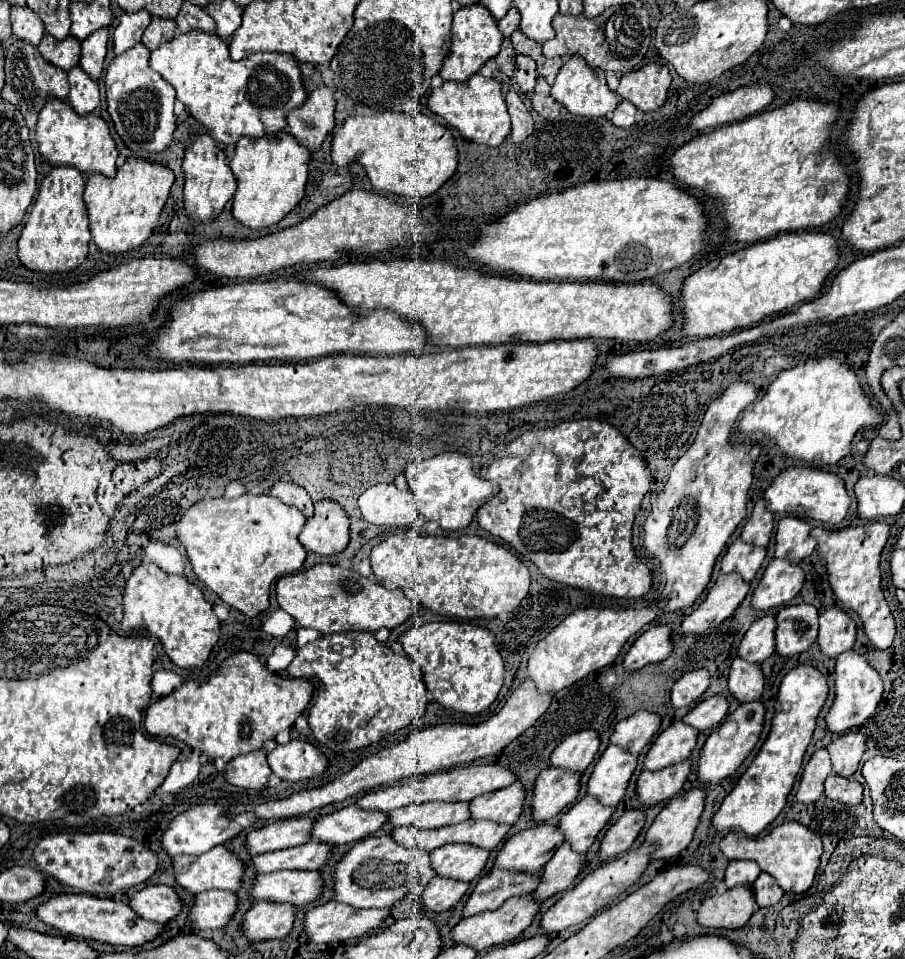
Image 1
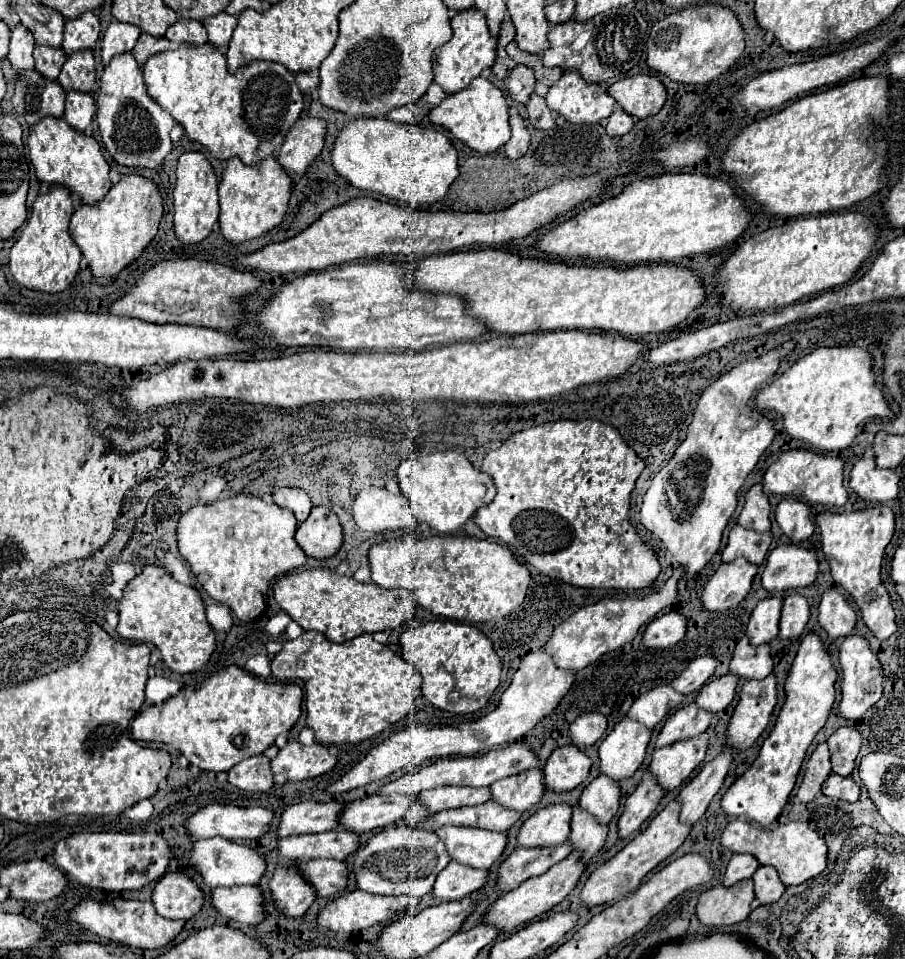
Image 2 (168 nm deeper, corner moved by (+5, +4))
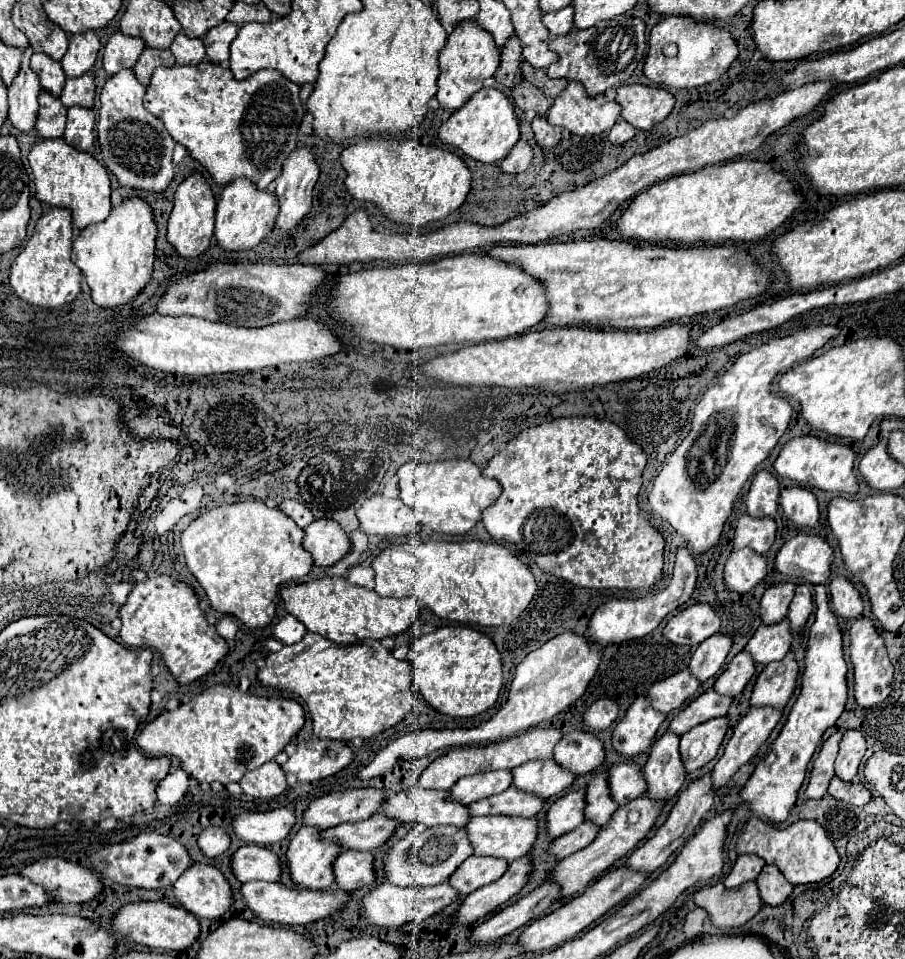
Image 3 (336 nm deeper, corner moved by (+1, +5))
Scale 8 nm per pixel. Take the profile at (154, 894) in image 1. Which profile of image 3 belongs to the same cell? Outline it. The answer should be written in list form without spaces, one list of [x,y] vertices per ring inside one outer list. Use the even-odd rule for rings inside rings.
[[[191,864],[173,884],[181,908],[197,918],[221,918],[231,906],[231,886],[225,876],[209,864]]]

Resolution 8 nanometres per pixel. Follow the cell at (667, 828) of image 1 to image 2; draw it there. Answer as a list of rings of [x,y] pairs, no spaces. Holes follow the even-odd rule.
[[[723,747],[723,751],[681,789],[681,821],[683,823],[695,823],[703,817],[705,809],[709,807],[709,801],[715,797],[715,793],[721,789],[727,771],[735,759],[735,751],[731,747]]]

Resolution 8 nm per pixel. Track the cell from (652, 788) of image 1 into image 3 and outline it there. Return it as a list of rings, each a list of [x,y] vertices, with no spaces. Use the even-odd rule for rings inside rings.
[[[715,718],[709,722],[703,722],[701,726],[695,726],[693,730],[685,732],[681,736],[679,752],[685,766],[685,772],[691,774],[699,768],[703,768],[709,760],[717,756],[717,750],[727,734],[727,718]]]

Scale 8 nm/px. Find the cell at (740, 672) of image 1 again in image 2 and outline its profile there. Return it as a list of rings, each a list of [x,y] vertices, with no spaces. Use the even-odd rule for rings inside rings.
[[[743,637],[733,653],[731,671],[741,679],[765,679],[773,671],[773,657],[769,643],[751,645],[747,637]]]

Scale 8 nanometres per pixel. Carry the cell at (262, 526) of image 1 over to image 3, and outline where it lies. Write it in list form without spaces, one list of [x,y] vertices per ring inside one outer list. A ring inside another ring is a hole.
[[[261,500],[211,508],[181,534],[187,566],[203,586],[211,606],[237,616],[249,628],[263,628],[273,620],[281,584],[309,574],[313,558],[303,550],[301,540],[303,530],[279,508],[269,508]]]

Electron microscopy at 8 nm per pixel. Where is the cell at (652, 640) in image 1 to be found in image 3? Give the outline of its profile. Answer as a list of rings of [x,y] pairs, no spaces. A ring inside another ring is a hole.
[[[693,604],[673,616],[665,628],[663,636],[673,644],[695,646],[701,640],[713,636],[719,630],[719,616],[707,604]]]

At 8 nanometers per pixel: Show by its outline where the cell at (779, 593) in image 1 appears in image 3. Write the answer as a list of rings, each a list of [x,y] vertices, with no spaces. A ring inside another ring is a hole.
[[[797,534],[785,542],[775,558],[775,568],[793,580],[825,584],[833,562],[833,548],[813,534]]]

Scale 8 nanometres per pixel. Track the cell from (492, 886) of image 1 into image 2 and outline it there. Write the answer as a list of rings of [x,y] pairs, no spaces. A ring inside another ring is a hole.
[[[569,841],[557,847],[523,847],[515,849],[499,869],[499,889],[511,891],[519,887],[529,877],[537,877],[549,871],[555,863],[563,861],[569,855]]]

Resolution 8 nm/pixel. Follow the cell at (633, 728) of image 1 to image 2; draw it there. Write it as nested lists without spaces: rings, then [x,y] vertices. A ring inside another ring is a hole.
[[[657,685],[653,689],[649,689],[647,693],[643,693],[633,703],[627,717],[653,729],[661,719],[665,719],[669,715],[669,711],[679,707],[683,701],[685,701],[685,695],[681,695],[679,691],[673,691],[671,685]]]

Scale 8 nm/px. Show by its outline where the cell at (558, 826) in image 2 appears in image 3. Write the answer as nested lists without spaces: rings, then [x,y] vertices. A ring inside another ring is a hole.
[[[585,790],[569,792],[569,794],[557,798],[545,814],[547,836],[559,838],[559,836],[575,830],[585,820],[581,814],[583,806],[585,806]]]

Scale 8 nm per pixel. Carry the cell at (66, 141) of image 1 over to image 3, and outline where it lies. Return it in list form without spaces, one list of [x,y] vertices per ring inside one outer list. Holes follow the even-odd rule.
[[[43,138],[31,146],[29,164],[35,176],[35,196],[49,206],[69,208],[73,212],[75,228],[103,222],[111,210],[111,180],[109,172],[89,152],[81,152],[63,138]]]

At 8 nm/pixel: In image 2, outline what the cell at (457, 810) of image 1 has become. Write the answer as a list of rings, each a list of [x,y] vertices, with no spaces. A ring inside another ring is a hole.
[[[437,787],[423,791],[419,799],[431,813],[439,813],[443,809],[485,803],[491,799],[491,791],[489,787]]]

